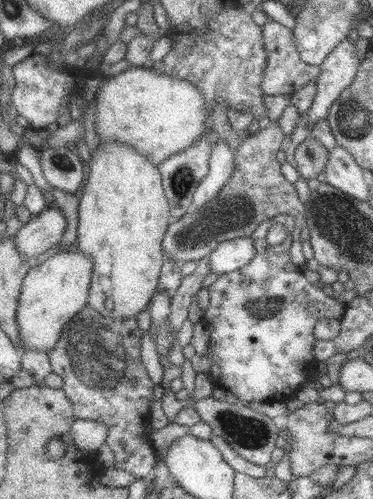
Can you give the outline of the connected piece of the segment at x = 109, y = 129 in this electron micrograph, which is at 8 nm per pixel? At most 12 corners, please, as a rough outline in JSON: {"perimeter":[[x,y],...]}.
{"perimeter":[[131,67],[95,94],[100,142],[158,165],[206,129],[190,81]]}

